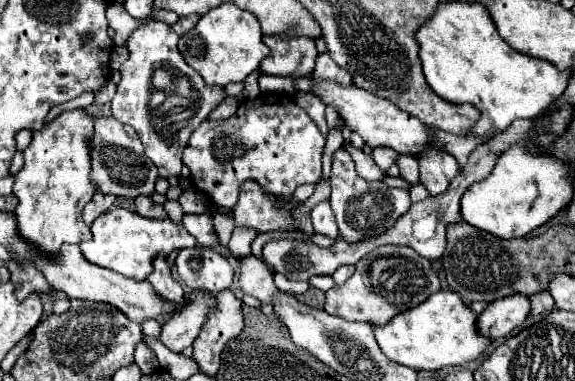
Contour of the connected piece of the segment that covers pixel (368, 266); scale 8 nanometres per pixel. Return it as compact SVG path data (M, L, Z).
M384 246L384 254L366 254L358 260L356 272L342 286L326 292L326 312L356 320L386 326L394 316L422 304L430 294L440 290L440 280L432 272L430 262L408 246Z

